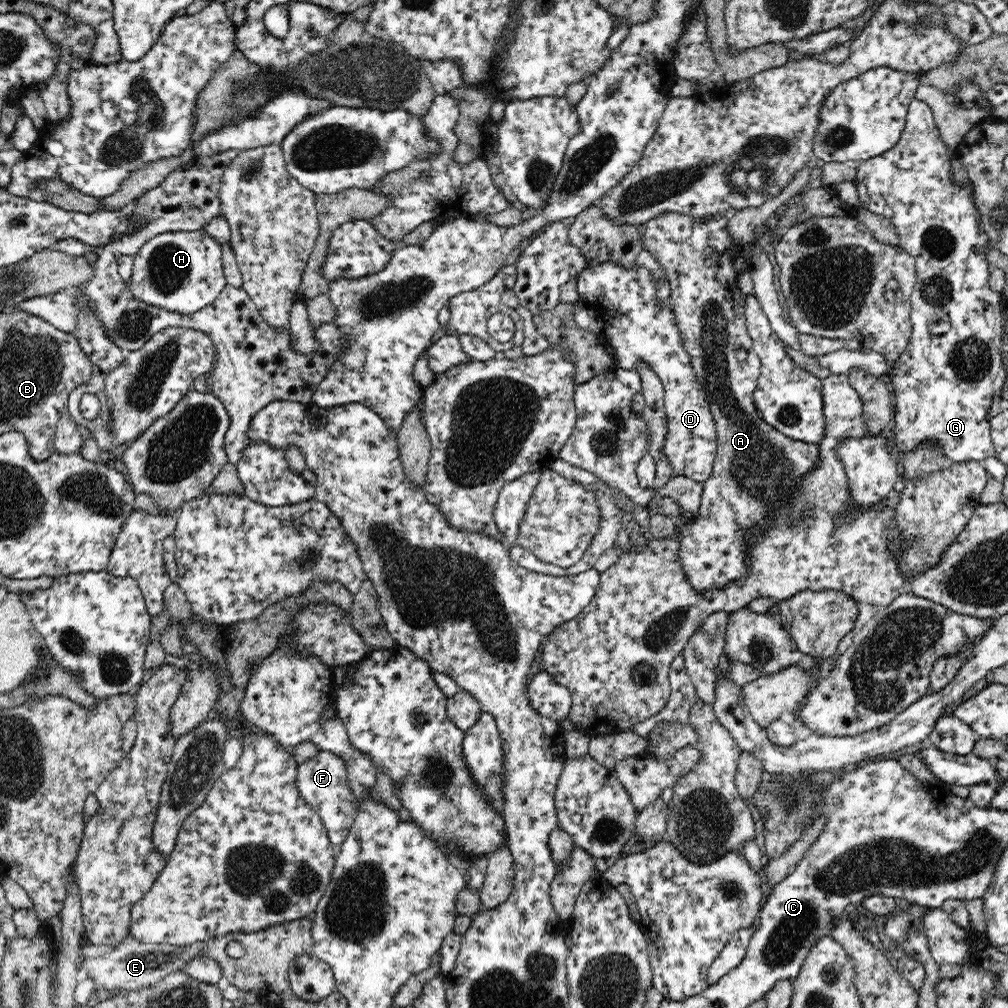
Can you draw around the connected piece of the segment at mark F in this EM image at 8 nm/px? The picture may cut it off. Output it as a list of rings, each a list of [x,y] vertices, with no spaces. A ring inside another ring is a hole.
[[[320,750],[314,758],[297,766],[296,786],[301,797],[322,819],[330,844],[339,848],[351,831],[356,815],[356,799],[351,792],[341,758],[333,752]]]

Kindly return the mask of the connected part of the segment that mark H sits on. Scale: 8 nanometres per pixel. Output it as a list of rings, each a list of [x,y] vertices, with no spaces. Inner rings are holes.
[[[204,228],[200,230],[168,230],[168,232],[157,234],[134,255],[133,271],[128,280],[130,288],[135,297],[138,300],[143,300],[146,304],[184,315],[198,312],[205,308],[204,306],[212,304],[227,284],[222,269],[221,247],[220,242],[210,237]]]

